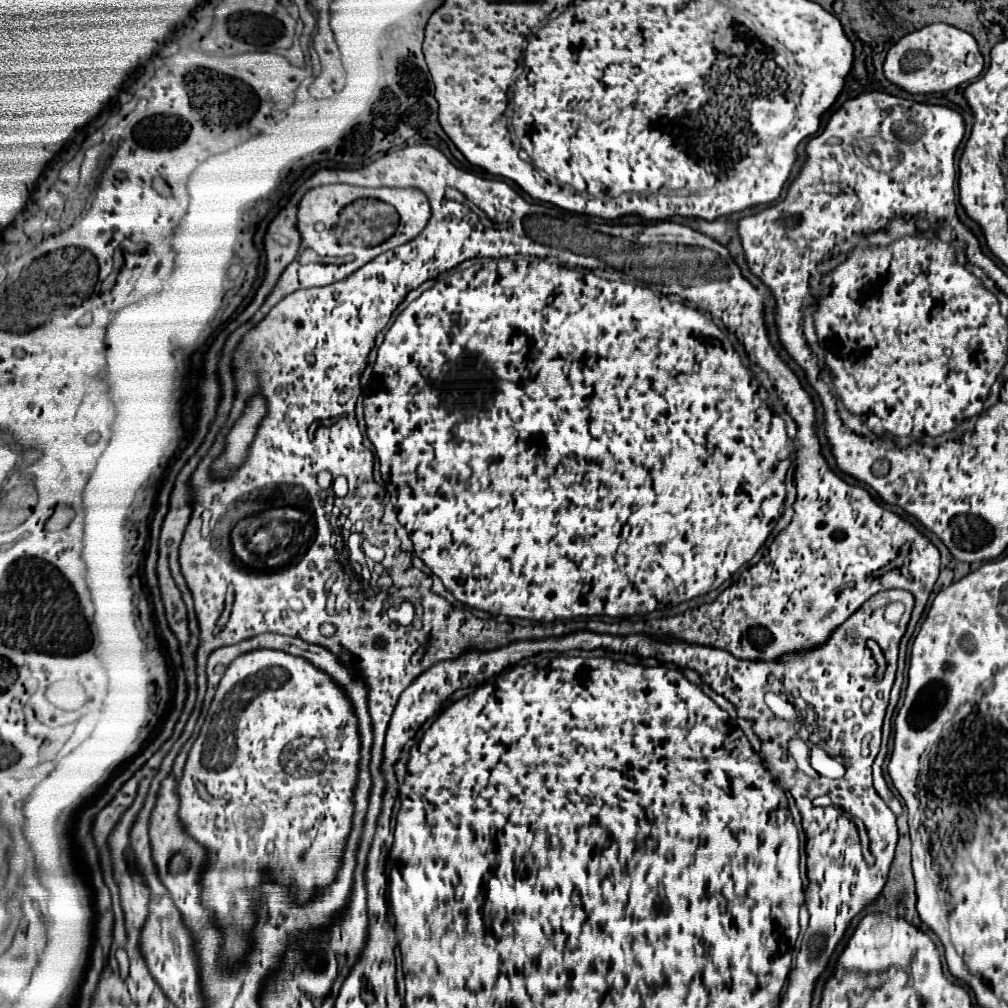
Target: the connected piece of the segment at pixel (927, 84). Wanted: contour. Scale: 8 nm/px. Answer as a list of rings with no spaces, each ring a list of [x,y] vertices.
[[[934,23],[924,29],[904,35],[888,49],[884,61],[884,77],[906,93],[938,93],[968,83],[980,75],[984,59],[972,35],[944,23]]]

